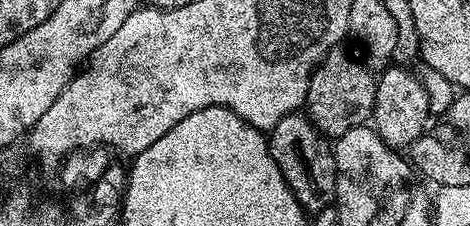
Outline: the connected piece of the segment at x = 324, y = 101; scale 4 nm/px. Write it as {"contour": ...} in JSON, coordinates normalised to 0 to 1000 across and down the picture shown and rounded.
{"contour":[[[713,208],[687,252],[685,274],[660,336],[660,381],[647,469],[649,496],[679,588],[696,611],[715,615],[760,553],[789,531],[800,456],[798,327],[768,265],[743,252],[734,212]]]}

